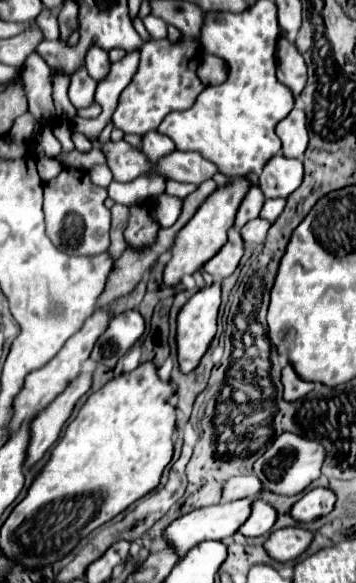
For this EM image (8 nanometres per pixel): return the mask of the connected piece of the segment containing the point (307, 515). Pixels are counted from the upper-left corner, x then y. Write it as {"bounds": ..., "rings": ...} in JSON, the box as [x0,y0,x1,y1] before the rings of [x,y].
{"bounds":[291,488,335,522],"rings":[[[313,488],[291,508],[291,516],[299,522],[311,522],[329,514],[333,510],[333,504],[335,492],[331,492],[329,488]]]}

